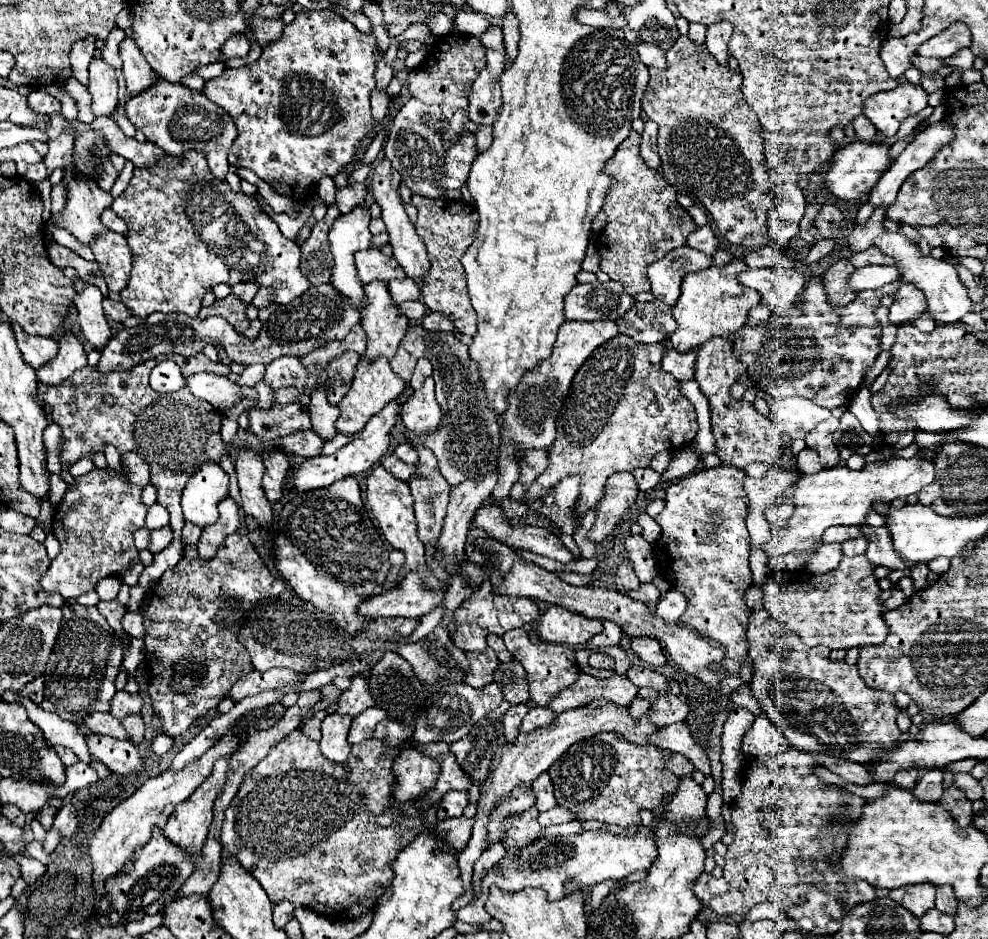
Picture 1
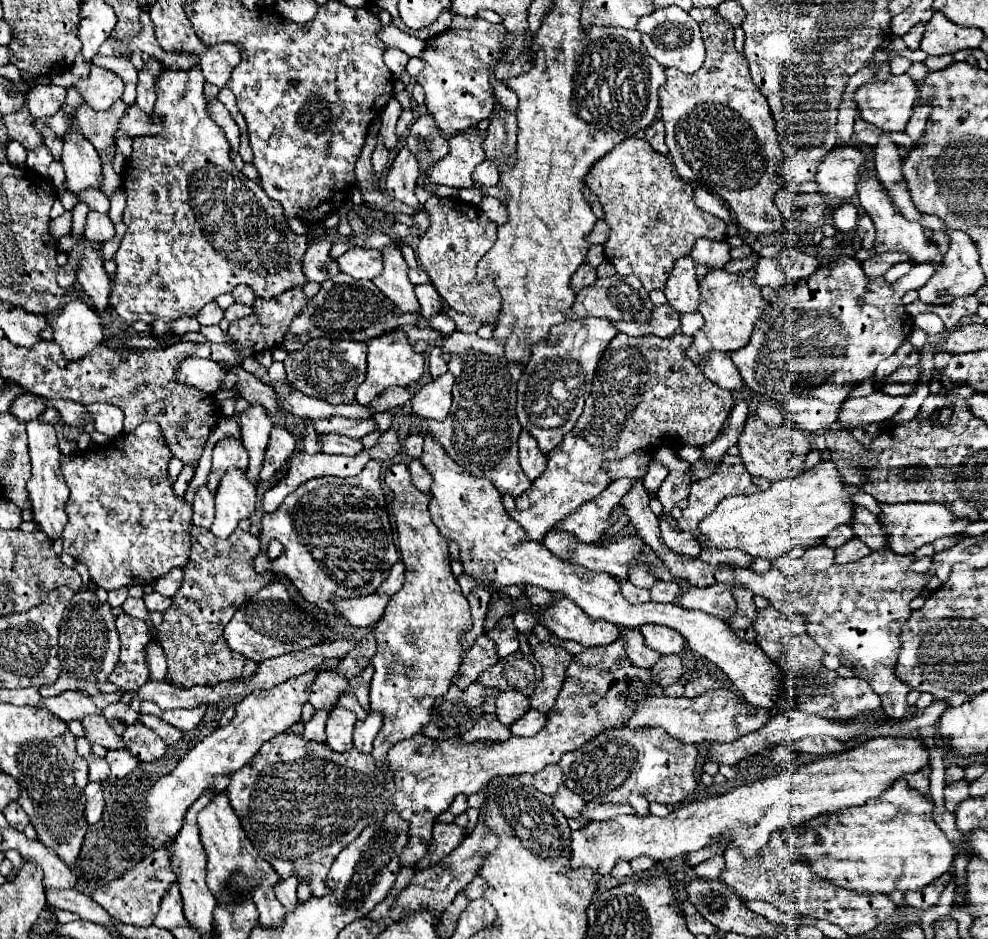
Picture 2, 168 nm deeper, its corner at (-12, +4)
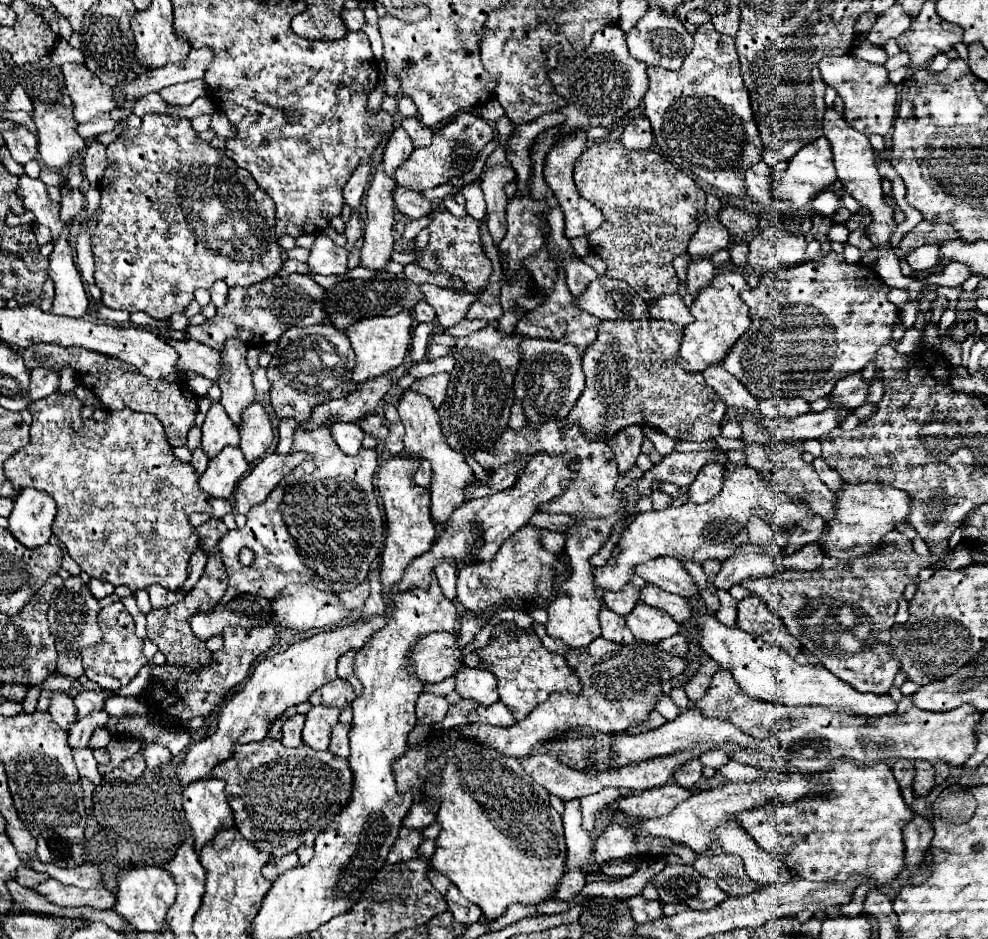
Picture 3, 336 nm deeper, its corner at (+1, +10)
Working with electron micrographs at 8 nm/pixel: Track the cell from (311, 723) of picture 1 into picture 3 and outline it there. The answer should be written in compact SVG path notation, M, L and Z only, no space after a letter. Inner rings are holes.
M292 716L282 726L282 744L286 748L298 748L302 744L302 728L306 716Z

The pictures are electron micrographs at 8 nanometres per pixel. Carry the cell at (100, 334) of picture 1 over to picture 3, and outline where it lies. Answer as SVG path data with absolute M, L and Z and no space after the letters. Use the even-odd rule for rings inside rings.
M26 174L20 176L20 196L24 198L24 206L36 214L38 222L50 228L52 242L54 242L64 230L64 224L60 220L60 202L52 202L48 198L42 180L32 180Z

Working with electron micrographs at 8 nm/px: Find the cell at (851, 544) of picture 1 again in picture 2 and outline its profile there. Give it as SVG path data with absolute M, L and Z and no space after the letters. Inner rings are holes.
M851 538L847 544L835 548L835 564L849 564L857 558L863 558L865 554L871 554L871 550L857 538Z

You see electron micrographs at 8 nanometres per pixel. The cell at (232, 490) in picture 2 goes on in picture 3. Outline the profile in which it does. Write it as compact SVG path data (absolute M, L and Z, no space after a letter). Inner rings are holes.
M224 448L216 460L208 462L206 472L200 476L200 488L212 498L230 500L236 484L244 478L246 470L248 462L244 460L240 448Z

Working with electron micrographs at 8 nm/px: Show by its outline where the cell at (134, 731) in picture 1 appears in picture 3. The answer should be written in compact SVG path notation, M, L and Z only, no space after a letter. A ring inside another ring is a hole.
M144 742L142 752L144 752L146 766L148 766L150 770L152 770L152 768L158 768L158 766L162 766L162 764L166 764L166 762L172 760L170 750L164 748L164 746L158 744L158 742Z

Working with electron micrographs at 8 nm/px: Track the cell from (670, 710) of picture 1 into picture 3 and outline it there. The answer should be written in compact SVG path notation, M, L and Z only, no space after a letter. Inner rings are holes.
M708 660L708 664L702 664L702 666L694 672L694 676L682 686L684 692L686 692L686 696L688 696L692 702L698 700L698 698L702 698L702 696L706 694L708 684L710 684L710 680L712 680L712 676L714 676L716 670L718 670L718 668L716 668L716 662L714 662L714 660Z

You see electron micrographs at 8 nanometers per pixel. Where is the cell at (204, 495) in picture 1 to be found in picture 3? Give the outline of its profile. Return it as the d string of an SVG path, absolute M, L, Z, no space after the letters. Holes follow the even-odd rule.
M212 402L212 408L206 414L206 420L202 424L202 450L212 460L220 454L222 448L232 446L238 448L240 434L238 428L228 420L228 414L224 408L220 408L220 402Z

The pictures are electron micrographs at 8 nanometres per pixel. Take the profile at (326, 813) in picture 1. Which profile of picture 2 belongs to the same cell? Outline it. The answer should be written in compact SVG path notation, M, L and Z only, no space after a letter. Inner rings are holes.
M617 638L613 644L607 646L585 648L581 654L573 658L559 694L561 706L547 714L545 726L531 738L511 736L505 742L465 742L461 738L433 740L425 734L417 734L409 740L397 742L387 754L391 768L379 770L371 754L363 754L357 750L339 754L333 752L327 744L305 742L301 736L285 732L265 742L261 750L253 756L253 762L245 764L241 770L237 770L237 774L233 774L233 778L229 780L227 796L249 840L253 842L259 854L265 854L265 860L277 870L277 874L281 878L289 878L293 874L299 880L311 878L311 892L315 896L321 896L329 892L329 888L325 886L325 878L335 856L341 852L341 846L353 842L357 838L357 832L363 830L363 826L381 820L389 810L389 802L391 810L395 810L411 826L409 842L401 854L401 866L411 868L419 858L427 854L435 818L451 806L457 794L469 796L473 792L483 790L483 786L493 776L525 772L533 774L545 768L547 764L557 764L563 754L579 750L579 746L585 746L585 742L597 738L607 730L621 728L621 722L627 722L629 714L633 714L633 710L629 710L629 702L621 702L621 698L645 698L645 694L649 694L651 688L657 688L651 670L641 670L639 666L633 666L633 662L629 662L629 656L625 654L625 640Z

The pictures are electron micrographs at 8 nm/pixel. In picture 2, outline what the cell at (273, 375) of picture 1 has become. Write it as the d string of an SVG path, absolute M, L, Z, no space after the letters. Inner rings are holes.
M313 338L301 350L289 352L285 358L285 376L291 388L321 398L331 404L351 404L355 402L355 390L365 380L367 370L367 342L355 340L331 340Z

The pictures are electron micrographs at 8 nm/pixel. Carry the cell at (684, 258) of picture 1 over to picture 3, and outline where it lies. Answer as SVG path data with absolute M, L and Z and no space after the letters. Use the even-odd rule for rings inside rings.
M678 292L656 298L650 306L650 314L656 320L668 320L668 322L674 322L680 326L686 326L692 322L690 310L686 308L686 304L682 302L682 296Z

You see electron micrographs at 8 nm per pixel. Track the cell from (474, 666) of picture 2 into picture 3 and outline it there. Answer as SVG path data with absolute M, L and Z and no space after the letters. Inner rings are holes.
M434 632L432 636L424 636L424 640L412 648L412 660L416 660L416 676L430 684L454 676L464 664L456 632Z

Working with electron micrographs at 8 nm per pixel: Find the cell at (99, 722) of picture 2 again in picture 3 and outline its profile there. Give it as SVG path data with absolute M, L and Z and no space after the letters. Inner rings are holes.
M54 694L50 698L48 712L56 720L56 724L66 732L76 724L76 714L78 712L76 712L76 706L74 706L74 700L70 696L66 696L66 694Z

